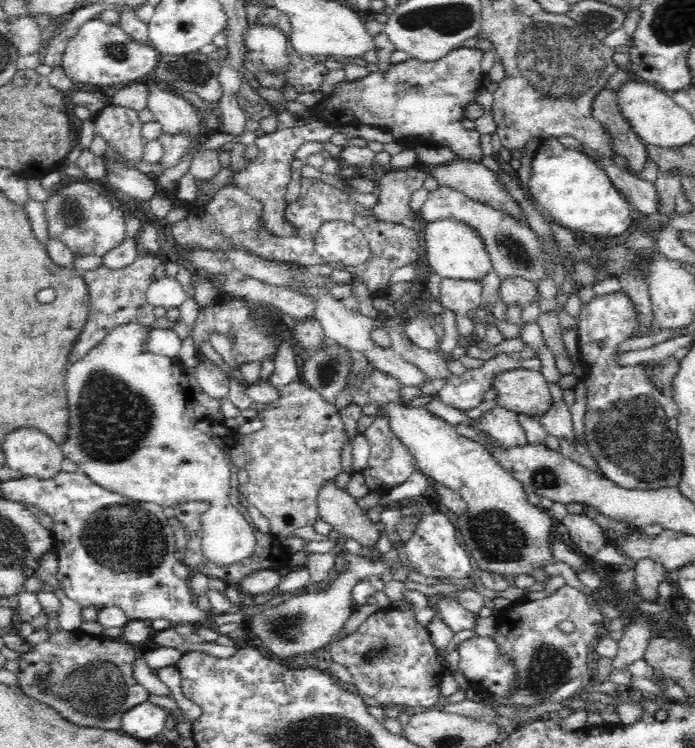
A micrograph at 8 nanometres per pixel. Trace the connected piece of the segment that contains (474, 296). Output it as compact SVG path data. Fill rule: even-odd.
M442 278L440 283L440 304L456 314L457 329L461 336L474 336L476 327L468 318L470 310L481 306L482 282L480 280L456 280Z

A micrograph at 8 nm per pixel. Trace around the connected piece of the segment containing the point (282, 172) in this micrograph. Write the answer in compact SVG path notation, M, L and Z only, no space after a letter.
M316 118L312 122L302 124L299 127L278 128L273 133L256 136L255 143L259 150L257 159L253 162L250 161L246 170L239 174L233 173L229 185L244 189L263 204L258 227L266 227L268 231L272 232L272 235L281 238L294 237L298 234L297 226L287 219L287 214L284 214L284 210L287 210L284 194L286 194L286 188L288 188L292 177L291 162L294 160L294 152L304 142L329 142L335 132L336 128L334 126Z

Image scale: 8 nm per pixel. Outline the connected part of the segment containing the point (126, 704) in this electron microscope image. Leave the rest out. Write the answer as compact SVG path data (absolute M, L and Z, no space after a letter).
M58 629L54 634L46 634L42 642L27 642L26 650L18 650L17 686L30 698L55 708L66 720L75 725L102 730L121 728L121 716L133 706L148 701L149 692L134 678L133 664L139 656L132 645L107 639L104 636L92 636L80 629L65 631Z

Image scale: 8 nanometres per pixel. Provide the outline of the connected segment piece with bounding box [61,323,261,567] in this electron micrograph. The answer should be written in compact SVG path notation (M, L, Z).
M119 323L92 350L87 351L82 356L82 360L74 362L68 366L68 374L66 374L66 388L68 388L68 406L70 432L68 432L68 440L61 445L65 458L69 458L72 462L78 464L77 470L82 471L88 478L105 488L106 490L122 495L122 497L134 500L136 502L154 503L162 509L166 507L174 507L177 504L190 502L208 502L210 507L202 514L202 535L201 546L204 557L208 558L211 563L220 567L228 567L249 558L254 550L258 548L261 540L256 529L245 515L242 515L230 502L229 492L231 490L231 467L230 460L224 455L220 447L214 443L209 433L205 433L198 427L198 421L193 409L194 396L188 392L189 383L185 377L184 371L176 368L172 358L152 354L147 350L149 332L151 327L144 326L142 323Z

